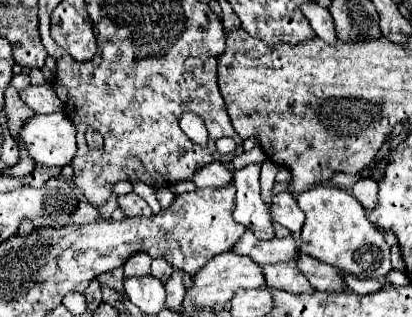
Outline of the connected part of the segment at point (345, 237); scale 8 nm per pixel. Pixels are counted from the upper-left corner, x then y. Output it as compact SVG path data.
M318 185L310 191L300 193L296 201L306 213L306 221L300 233L302 253L356 277L382 279L392 271L390 247L386 245L378 229L374 229L374 225L368 221L364 207L356 197L352 197L352 193L332 185Z

